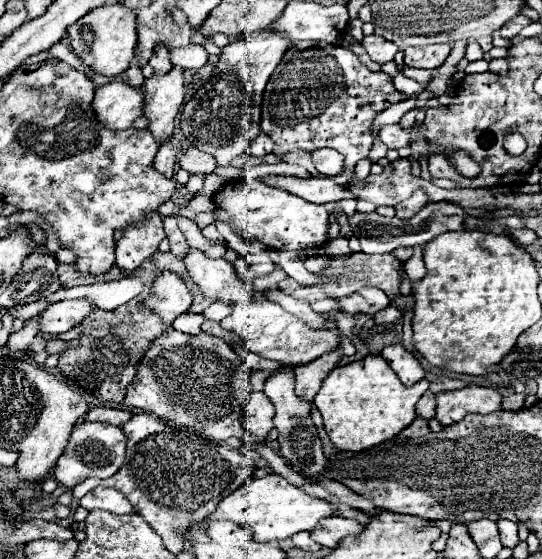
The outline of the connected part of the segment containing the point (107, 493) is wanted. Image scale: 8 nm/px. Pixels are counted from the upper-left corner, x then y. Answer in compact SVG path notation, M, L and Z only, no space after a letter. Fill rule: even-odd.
M98 486L90 490L84 498L80 498L80 506L84 506L86 510L108 510L112 514L132 514L134 512L132 504L118 490L104 488L104 486Z

